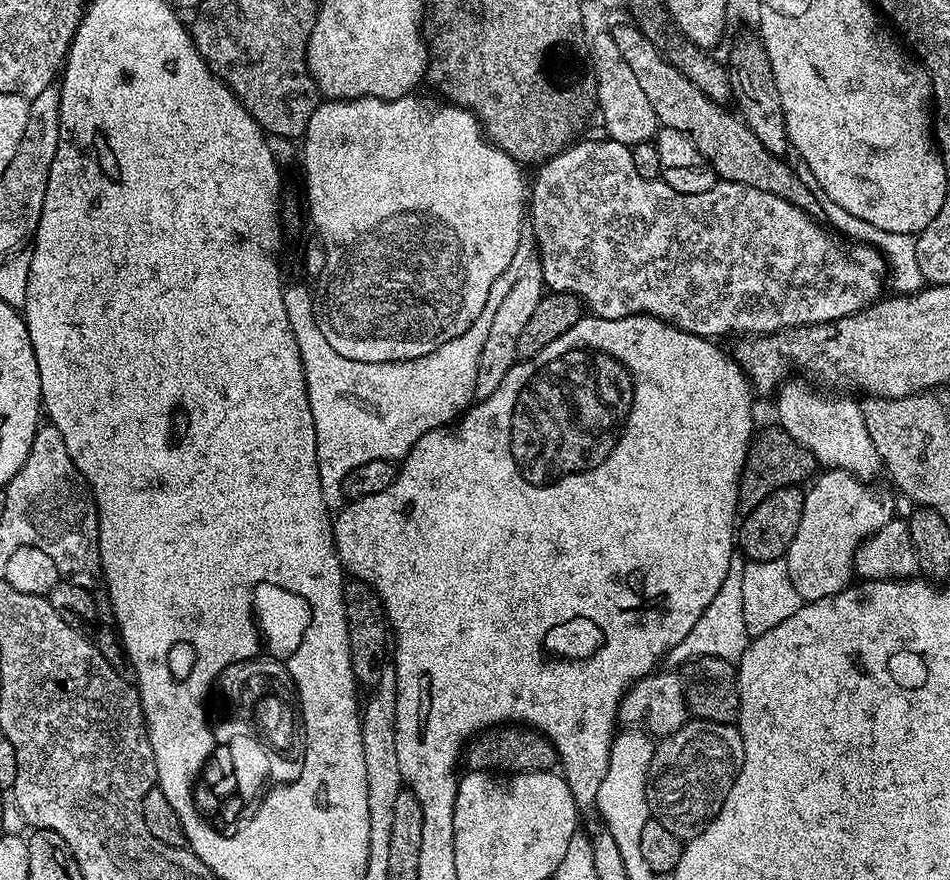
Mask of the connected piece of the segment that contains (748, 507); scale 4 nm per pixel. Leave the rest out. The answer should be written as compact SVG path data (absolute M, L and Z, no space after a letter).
M773 426L773 428L766 429L757 440L755 437L746 449L744 469L740 475L740 489L738 490L739 511L744 514L750 513L754 510L754 506L758 506L758 502L762 502L762 498L774 494L774 490L795 488L803 485L803 480L811 481L817 468L814 454L810 454L806 446L790 438L790 434L783 428Z

